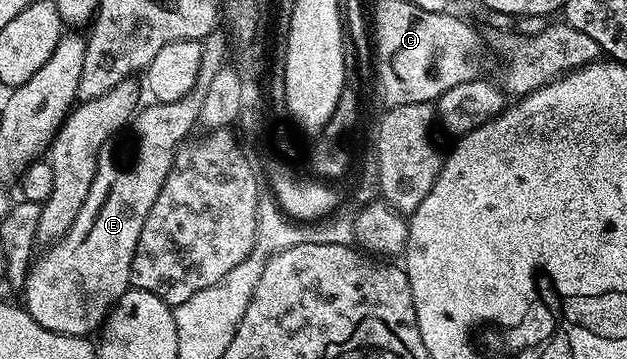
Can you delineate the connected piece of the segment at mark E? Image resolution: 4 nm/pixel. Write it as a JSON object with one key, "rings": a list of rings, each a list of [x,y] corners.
{"rings":[[[213,30],[200,41],[202,46],[202,66],[198,66],[198,78],[195,90],[184,96],[178,102],[158,104],[149,103],[149,108],[141,107],[136,112],[130,127],[128,137],[124,140],[124,149],[113,160],[101,159],[97,166],[97,175],[90,186],[86,200],[78,210],[73,224],[66,230],[63,237],[51,246],[43,249],[44,253],[35,257],[34,263],[28,269],[22,289],[23,307],[46,330],[54,330],[58,334],[67,336],[87,337],[88,332],[94,333],[108,319],[112,308],[122,298],[124,292],[132,283],[132,263],[138,246],[138,238],[142,234],[142,226],[146,222],[146,214],[150,214],[150,206],[154,206],[154,198],[158,198],[158,190],[166,182],[176,157],[176,149],[193,135],[192,127],[197,127],[204,101],[204,92],[210,86],[210,78],[218,74],[220,68],[225,67],[224,55],[228,52],[229,37],[220,30]]]}

